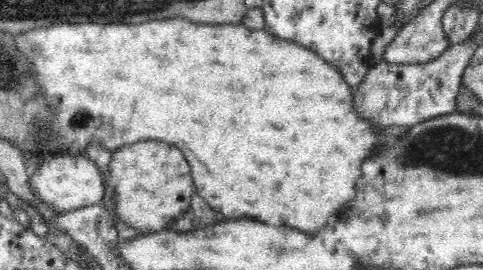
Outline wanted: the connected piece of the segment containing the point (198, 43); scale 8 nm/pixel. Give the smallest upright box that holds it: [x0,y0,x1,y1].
[16,17,380,233]

